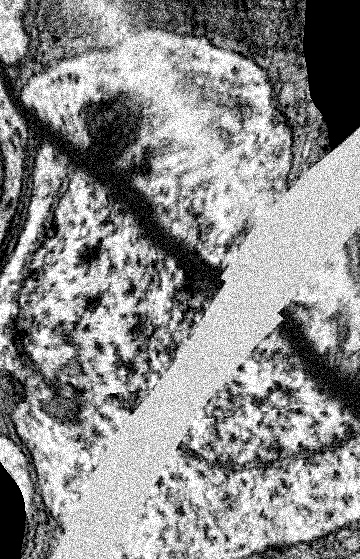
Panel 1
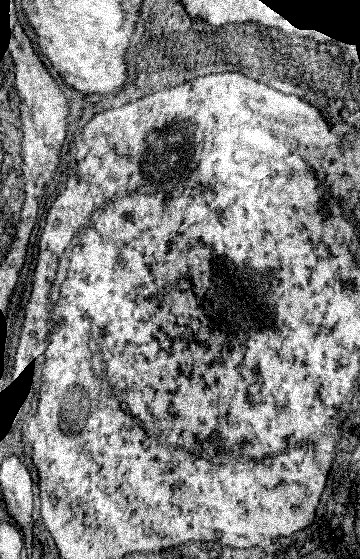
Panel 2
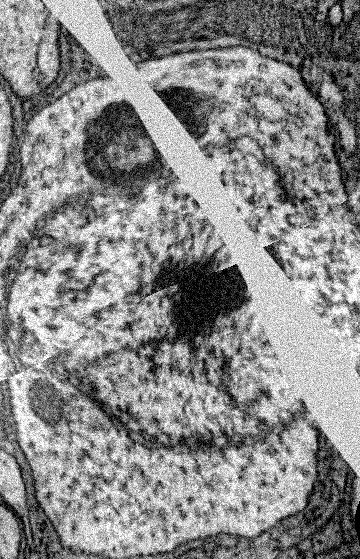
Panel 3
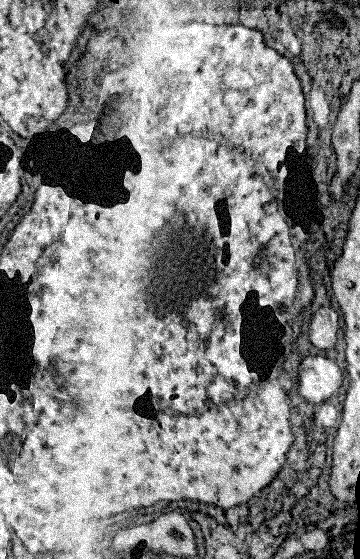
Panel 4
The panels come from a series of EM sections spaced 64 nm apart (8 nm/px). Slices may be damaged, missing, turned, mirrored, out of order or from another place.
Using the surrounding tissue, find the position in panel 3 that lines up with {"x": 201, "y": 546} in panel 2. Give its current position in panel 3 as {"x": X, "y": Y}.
{"x": 209, "y": 544}

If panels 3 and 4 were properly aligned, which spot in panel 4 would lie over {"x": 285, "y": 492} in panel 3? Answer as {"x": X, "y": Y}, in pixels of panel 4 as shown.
{"x": 265, "y": 464}

